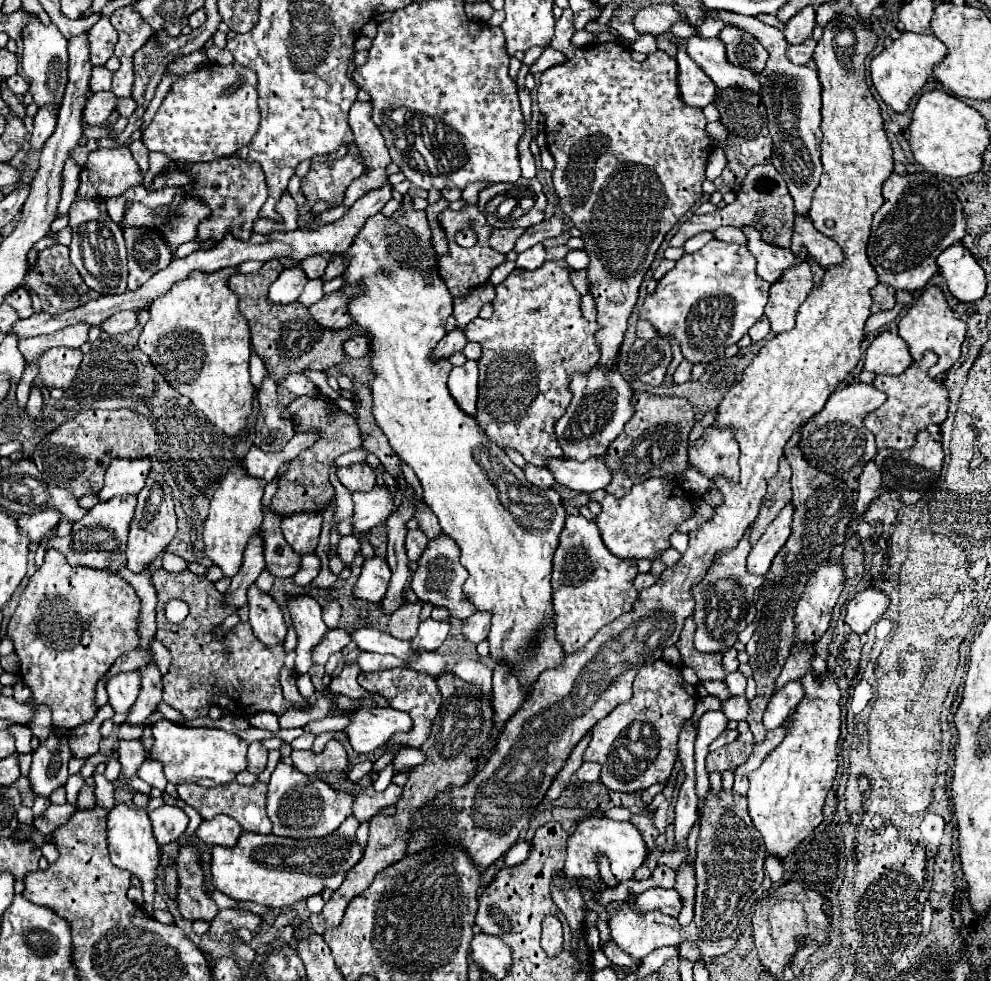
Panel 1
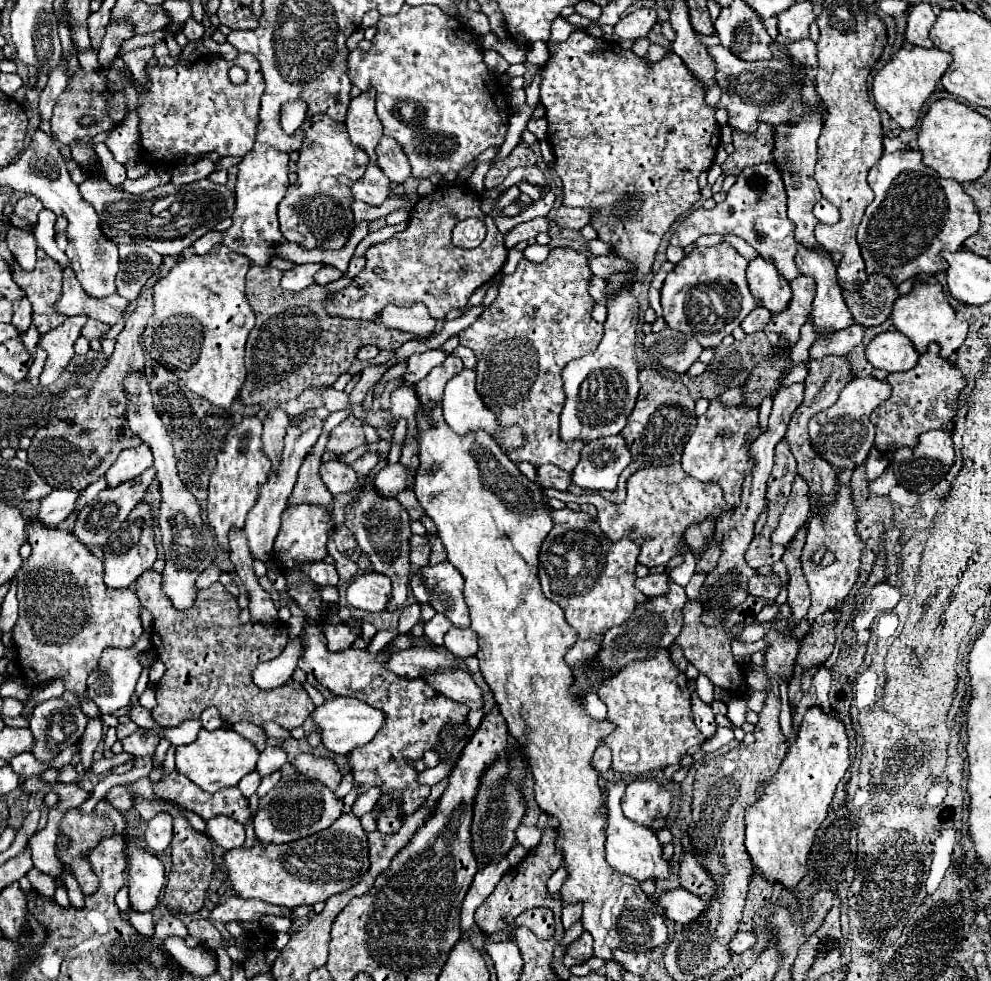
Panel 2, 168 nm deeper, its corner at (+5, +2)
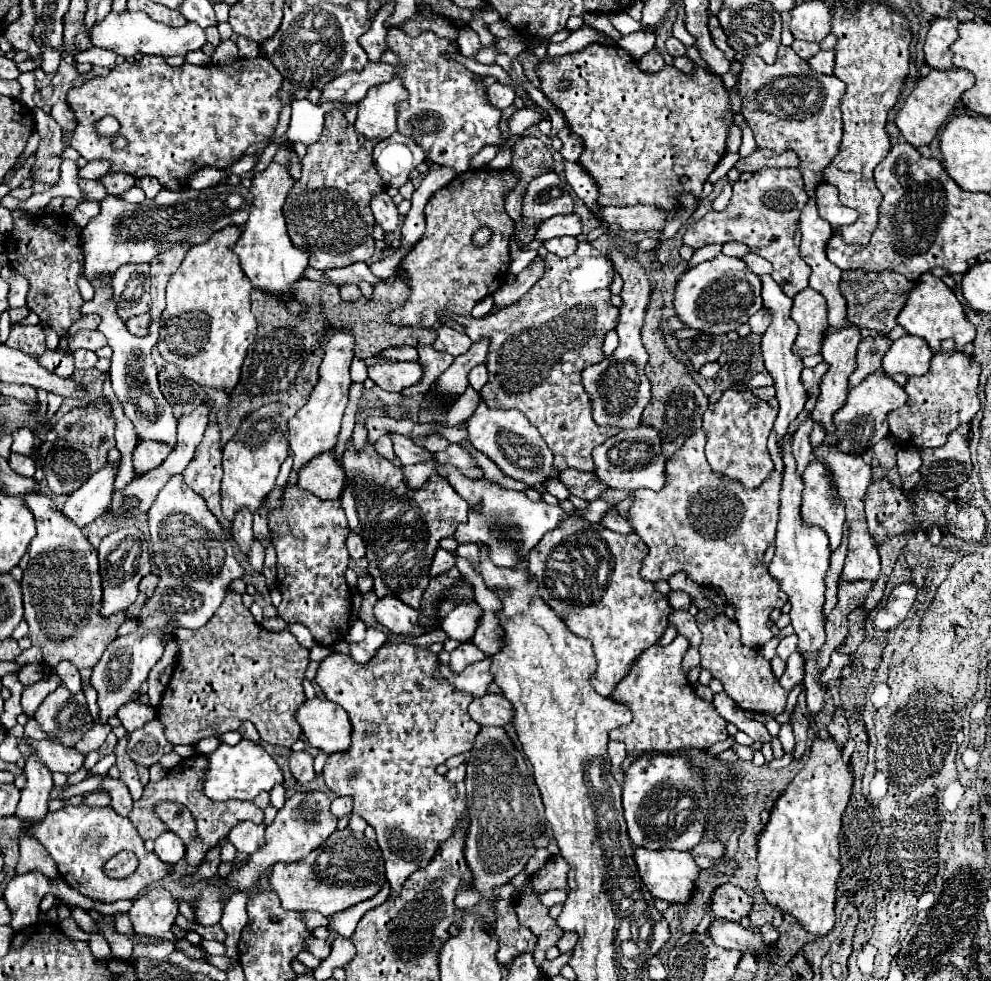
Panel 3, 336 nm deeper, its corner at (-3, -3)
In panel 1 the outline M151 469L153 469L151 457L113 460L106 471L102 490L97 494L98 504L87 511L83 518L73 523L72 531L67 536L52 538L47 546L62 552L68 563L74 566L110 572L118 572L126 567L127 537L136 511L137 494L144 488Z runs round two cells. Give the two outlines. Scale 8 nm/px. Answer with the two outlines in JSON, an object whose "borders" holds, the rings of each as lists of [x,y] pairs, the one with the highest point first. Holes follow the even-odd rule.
{"borders":[[[[151,457],[116,458],[106,471],[102,490],[97,494],[99,501],[106,502],[114,496],[139,494],[151,469],[153,469]]],[[[137,495],[114,496],[106,502],[98,501],[83,518],[73,523],[67,536],[52,538],[47,546],[62,552],[71,565],[118,572],[126,567],[127,537],[136,506]]]]}

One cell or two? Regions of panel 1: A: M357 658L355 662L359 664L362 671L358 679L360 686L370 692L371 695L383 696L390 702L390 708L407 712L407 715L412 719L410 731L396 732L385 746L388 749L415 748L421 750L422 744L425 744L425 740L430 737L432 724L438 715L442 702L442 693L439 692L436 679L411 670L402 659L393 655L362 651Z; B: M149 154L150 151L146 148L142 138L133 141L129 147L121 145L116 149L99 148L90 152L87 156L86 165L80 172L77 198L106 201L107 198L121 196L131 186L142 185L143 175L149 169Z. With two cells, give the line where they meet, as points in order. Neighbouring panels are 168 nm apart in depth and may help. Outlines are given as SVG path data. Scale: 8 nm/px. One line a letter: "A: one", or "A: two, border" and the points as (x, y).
A: two, border (406, 665), (389, 667), (374, 672), (362, 672)
B: two, border (129, 147), (129, 151), (140, 168), (142, 175)

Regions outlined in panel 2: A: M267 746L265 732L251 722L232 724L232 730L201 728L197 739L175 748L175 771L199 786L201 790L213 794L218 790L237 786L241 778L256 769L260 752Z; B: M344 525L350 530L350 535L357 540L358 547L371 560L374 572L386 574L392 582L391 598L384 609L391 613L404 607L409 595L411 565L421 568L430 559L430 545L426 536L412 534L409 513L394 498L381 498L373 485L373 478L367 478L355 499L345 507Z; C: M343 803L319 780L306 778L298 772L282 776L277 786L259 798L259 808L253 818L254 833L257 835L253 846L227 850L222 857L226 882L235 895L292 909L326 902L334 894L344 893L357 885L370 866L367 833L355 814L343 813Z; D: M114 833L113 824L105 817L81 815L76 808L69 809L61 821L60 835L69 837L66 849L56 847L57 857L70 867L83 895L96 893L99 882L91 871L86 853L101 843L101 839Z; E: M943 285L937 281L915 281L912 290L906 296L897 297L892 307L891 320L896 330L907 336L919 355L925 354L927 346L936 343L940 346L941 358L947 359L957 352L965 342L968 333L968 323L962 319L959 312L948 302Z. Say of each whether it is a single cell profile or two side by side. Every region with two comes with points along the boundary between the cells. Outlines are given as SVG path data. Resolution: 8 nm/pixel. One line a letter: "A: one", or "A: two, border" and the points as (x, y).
A: two, border (232, 730), (246, 738), (259, 752)
B: two, border (412, 534), (409, 537), (408, 551), (408, 560), (411, 564)
C: two, border (342, 812), (324, 829), (299, 839), (285, 843), (267, 843), (256, 838)
D: one
E: one

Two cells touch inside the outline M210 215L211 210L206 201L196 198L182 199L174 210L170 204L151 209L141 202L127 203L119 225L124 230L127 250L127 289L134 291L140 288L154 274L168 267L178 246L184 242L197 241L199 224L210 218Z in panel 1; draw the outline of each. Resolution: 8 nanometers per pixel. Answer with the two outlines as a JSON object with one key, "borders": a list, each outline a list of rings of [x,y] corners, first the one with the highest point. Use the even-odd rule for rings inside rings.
{"borders":[[[[196,198],[182,199],[182,202],[172,210],[170,204],[166,206],[158,206],[158,208],[151,209],[141,202],[127,203],[124,213],[122,215],[122,222],[120,227],[123,230],[129,228],[144,228],[149,231],[156,231],[159,237],[162,238],[163,243],[166,244],[167,251],[171,254],[176,254],[176,249],[184,242],[197,241],[199,224],[210,218],[211,210],[207,206],[206,201],[197,200]]],[[[129,228],[123,231],[123,236],[127,250],[127,289],[134,291],[168,267],[174,255],[167,251],[156,231]]]]}

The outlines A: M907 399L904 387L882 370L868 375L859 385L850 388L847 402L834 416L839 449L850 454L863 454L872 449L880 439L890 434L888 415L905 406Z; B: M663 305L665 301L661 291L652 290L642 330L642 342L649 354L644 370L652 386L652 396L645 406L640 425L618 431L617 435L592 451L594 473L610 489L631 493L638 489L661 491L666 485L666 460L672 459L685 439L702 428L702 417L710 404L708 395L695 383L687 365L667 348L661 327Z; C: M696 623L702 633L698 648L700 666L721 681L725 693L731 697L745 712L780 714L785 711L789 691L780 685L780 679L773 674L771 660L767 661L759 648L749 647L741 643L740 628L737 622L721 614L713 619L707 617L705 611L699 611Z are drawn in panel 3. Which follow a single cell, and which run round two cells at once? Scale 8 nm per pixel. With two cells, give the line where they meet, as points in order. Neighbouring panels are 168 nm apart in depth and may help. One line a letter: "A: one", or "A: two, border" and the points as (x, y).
A: one
B: two, border (640, 424), (651, 425), (657, 430), (661, 438), (661, 454), (666, 459)
C: one

